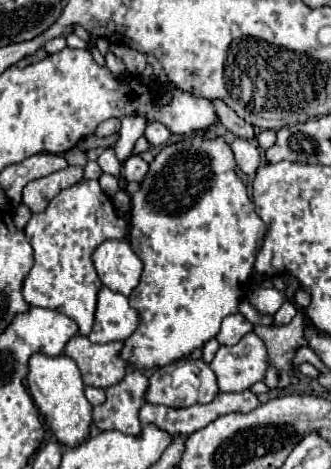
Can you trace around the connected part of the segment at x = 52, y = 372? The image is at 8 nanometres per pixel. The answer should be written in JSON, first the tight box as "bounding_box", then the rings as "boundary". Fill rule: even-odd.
{"bounding_box":[26,353,92,447],"boundary":[[[34,353],[28,361],[26,381],[28,381],[30,395],[34,397],[34,403],[38,405],[40,413],[46,417],[46,421],[52,427],[58,441],[66,443],[70,447],[80,445],[90,433],[92,405],[84,397],[84,383],[80,379],[78,365],[66,355],[48,357],[44,353]]]}

